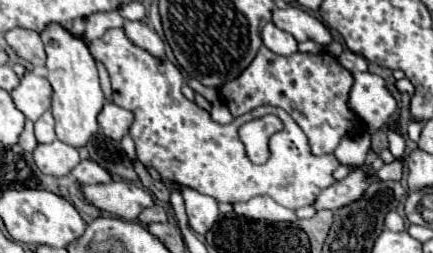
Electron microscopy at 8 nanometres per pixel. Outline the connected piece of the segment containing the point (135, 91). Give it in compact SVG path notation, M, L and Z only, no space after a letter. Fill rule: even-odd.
M109 29L103 37L89 43L89 51L109 71L113 103L131 111L135 117L135 131L129 131L129 135L135 141L139 161L145 167L153 167L161 177L209 195L219 203L233 205L257 195L269 195L287 209L313 205L319 193L335 183L333 171L339 167L335 155L313 155L307 135L283 109L271 105L257 107L235 117L231 123L221 125L211 119L209 111L183 97L183 75L175 65L167 59L157 61L145 49L133 45L123 29ZM267 113L283 113L285 127L271 137L271 157L267 163L255 165L247 159L237 131L243 123Z

